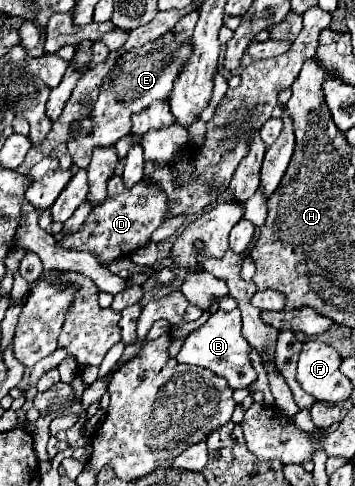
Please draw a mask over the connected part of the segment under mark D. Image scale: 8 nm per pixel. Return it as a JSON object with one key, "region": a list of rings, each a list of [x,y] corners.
{"region":[[[114,175],[108,181],[108,197],[102,205],[94,207],[84,225],[74,235],[64,235],[60,241],[62,247],[72,251],[98,251],[104,263],[110,263],[118,257],[130,255],[136,247],[144,247],[150,241],[152,231],[156,231],[166,217],[168,203],[164,191],[140,181],[136,187],[126,189],[122,177]]]}

